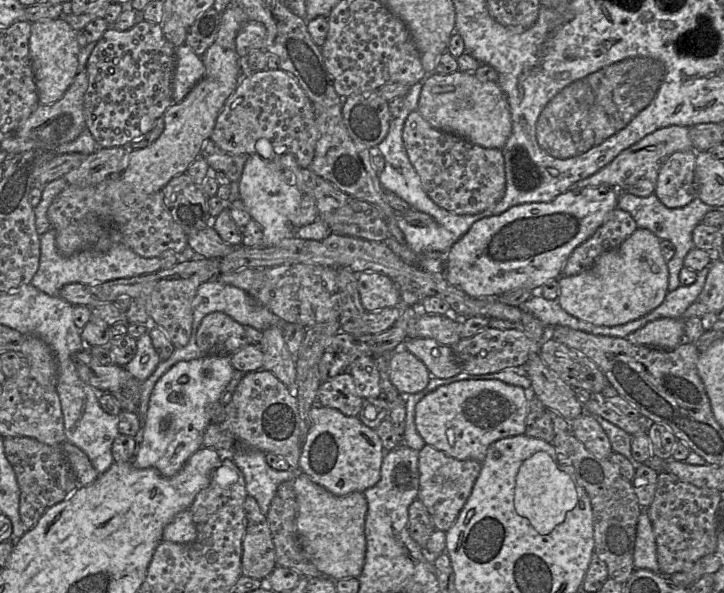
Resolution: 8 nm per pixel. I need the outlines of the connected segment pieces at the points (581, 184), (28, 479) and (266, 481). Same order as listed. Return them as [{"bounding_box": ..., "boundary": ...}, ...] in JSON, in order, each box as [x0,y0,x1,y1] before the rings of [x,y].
[{"bounding_box":[570,125,694,197],"boundary":[[[671,125],[661,128],[622,151],[607,166],[591,177],[577,182],[570,189],[606,186],[638,197],[648,197],[655,193],[658,174],[665,161],[674,152],[688,150],[694,150],[688,127]]]},{"bounding_box":[3,437,79,507],"boundary":[[[5,437],[3,443],[21,492],[33,493],[45,507],[63,501],[79,487],[60,445],[49,446],[29,437]]]},{"bounding_box":[232,443,302,516],"boundary":[[[238,443],[232,452],[232,460],[244,475],[248,495],[256,499],[265,516],[279,485],[285,481],[295,481],[302,473],[300,469],[293,468],[275,470],[268,465],[265,452],[248,446],[238,446]]]}]

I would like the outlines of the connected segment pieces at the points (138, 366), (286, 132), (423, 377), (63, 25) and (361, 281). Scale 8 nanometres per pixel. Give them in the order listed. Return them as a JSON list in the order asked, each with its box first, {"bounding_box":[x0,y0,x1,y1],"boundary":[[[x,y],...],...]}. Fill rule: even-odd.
[{"bounding_box":[124,332,161,383],"boundary":[[[149,332],[136,340],[135,356],[124,368],[133,378],[143,383],[153,374],[161,360],[153,346]]]},{"bounding_box":[210,69,319,168],"boundary":[[[267,69],[241,77],[218,115],[210,138],[230,154],[257,153],[257,142],[265,139],[270,144],[269,153],[293,154],[301,168],[308,168],[319,132],[313,104],[297,81],[284,70]]]},{"bounding_box":[390,345,431,397],"boundary":[[[404,345],[391,354],[390,380],[403,397],[423,391],[429,384],[431,377],[426,365],[415,355],[405,350]]]},{"bounding_box":[29,17,81,105],"boundary":[[[62,17],[34,22],[31,25],[29,47],[39,103],[51,105],[63,97],[78,73],[81,48],[77,31]]]},{"bounding_box":[358,271,400,312],"boundary":[[[365,271],[358,274],[358,289],[367,312],[400,306],[400,291],[386,274]]]}]

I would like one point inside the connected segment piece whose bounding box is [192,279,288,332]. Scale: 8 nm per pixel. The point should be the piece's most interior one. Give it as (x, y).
(212, 296)

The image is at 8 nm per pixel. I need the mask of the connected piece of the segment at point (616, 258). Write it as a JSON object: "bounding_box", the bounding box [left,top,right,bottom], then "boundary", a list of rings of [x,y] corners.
{"bounding_box":[559,228,668,326],"boundary":[[[638,228],[617,248],[600,255],[594,264],[574,276],[559,277],[560,306],[570,315],[597,326],[618,326],[639,319],[656,309],[668,293],[668,265],[663,258],[660,239],[647,229]]]}

